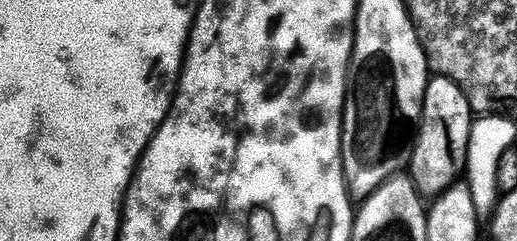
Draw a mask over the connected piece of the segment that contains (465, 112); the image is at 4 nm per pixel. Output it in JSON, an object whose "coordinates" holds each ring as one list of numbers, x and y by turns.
{"coordinates":[[434,76,431,79,430,85,426,88,422,107,422,124,418,128,418,141,408,169,414,187,423,197,443,196,452,185,463,179,475,119,476,114,471,110,464,90,460,90,456,82,443,76]]}

